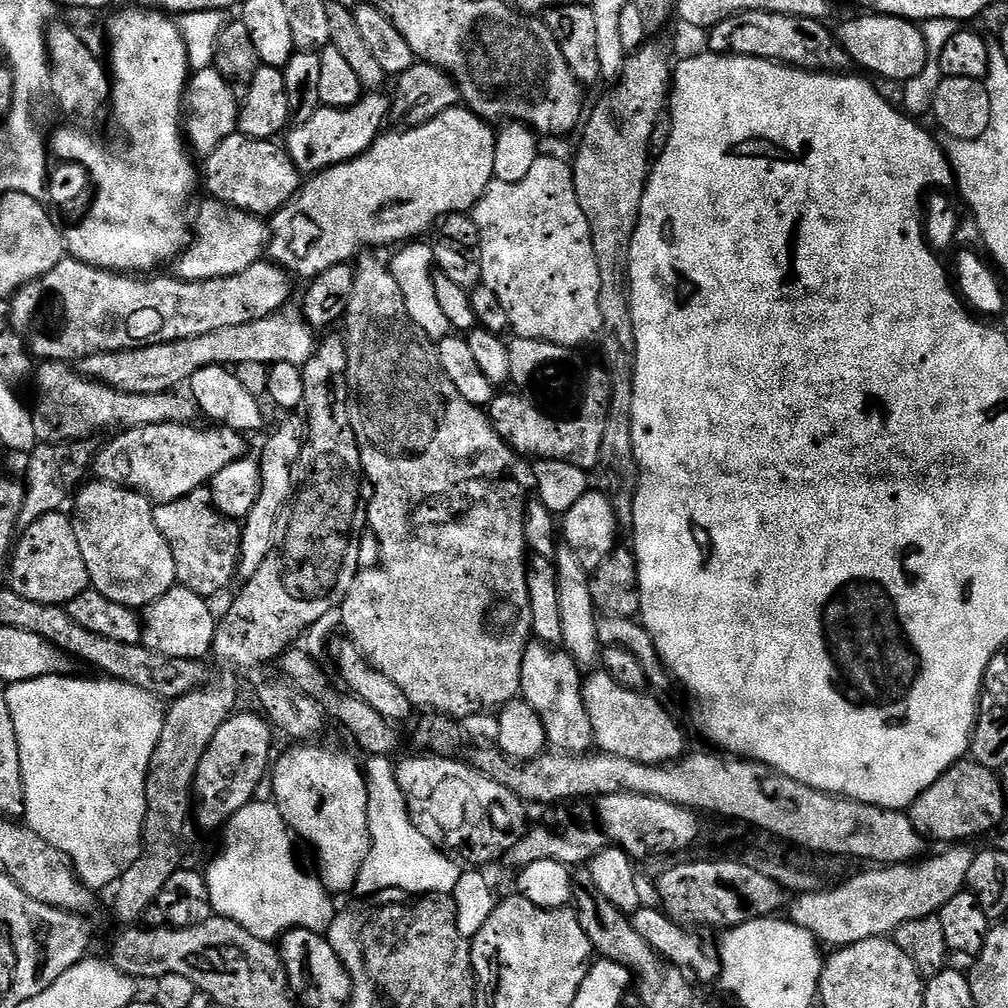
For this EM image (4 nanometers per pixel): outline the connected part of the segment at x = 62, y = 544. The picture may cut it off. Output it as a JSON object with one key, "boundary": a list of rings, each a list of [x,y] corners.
{"boundary":[[[57,510],[38,518],[38,522],[19,533],[10,556],[13,592],[30,598],[30,602],[67,606],[78,594],[89,591],[87,564],[75,537],[76,525]]]}

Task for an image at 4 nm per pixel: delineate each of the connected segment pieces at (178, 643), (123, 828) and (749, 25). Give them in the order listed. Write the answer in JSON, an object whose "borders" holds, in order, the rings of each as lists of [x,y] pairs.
{"borders":[[[[172,587],[168,593],[162,594],[154,603],[145,607],[142,612],[142,643],[145,648],[163,656],[174,658],[190,658],[191,660],[204,660],[212,651],[212,643],[216,637],[218,623],[217,613],[212,613],[212,608],[205,597],[194,594],[194,590]]],[[[69,674],[43,676],[37,680],[27,680],[7,685],[6,695],[10,706],[10,718],[14,718],[14,734],[18,734],[18,754],[20,769],[24,783],[24,815],[23,823],[27,824],[38,838],[42,838],[51,848],[55,848],[69,864],[76,869],[76,875],[87,888],[93,890],[111,889],[116,879],[126,874],[128,867],[136,861],[140,853],[142,830],[146,818],[146,774],[150,766],[150,758],[154,758],[154,746],[158,746],[158,738],[162,738],[165,705],[157,696],[146,690],[138,690],[138,686],[123,684],[121,680],[96,678],[100,680],[75,680]]],[[[746,10],[718,22],[707,33],[709,53],[717,56],[756,56],[760,60],[775,60],[777,64],[787,64],[789,68],[802,68],[806,72],[830,72],[840,74],[850,64],[847,50],[837,40],[833,29],[827,23],[801,16],[774,14],[766,10]]]]}

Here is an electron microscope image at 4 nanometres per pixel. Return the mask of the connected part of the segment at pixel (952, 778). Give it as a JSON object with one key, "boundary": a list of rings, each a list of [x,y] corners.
{"boundary":[[[966,758],[951,767],[939,779],[931,781],[913,799],[908,810],[912,825],[923,837],[931,836],[944,844],[964,842],[992,829],[998,822],[996,805],[1002,796],[1002,788],[995,771]]]}

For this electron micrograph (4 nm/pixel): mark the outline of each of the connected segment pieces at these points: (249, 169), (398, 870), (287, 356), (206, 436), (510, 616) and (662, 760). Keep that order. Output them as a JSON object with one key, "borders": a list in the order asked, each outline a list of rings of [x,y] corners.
{"borders":[[[[237,134],[222,141],[203,161],[202,184],[208,187],[211,199],[233,204],[251,216],[271,218],[300,191],[302,173],[281,145],[279,148],[272,140],[251,140]]],[[[373,756],[366,764],[366,772],[370,777],[370,815],[368,817],[368,835],[370,843],[368,851],[364,854],[364,861],[360,863],[360,872],[356,876],[354,885],[355,891],[360,891],[364,896],[372,896],[379,892],[379,903],[386,905],[404,905],[409,903],[412,894],[435,894],[437,896],[447,896],[452,894],[462,873],[461,866],[455,864],[448,856],[443,856],[432,844],[428,836],[423,836],[416,829],[416,824],[412,821],[412,816],[408,813],[410,801],[405,796],[403,790],[398,786],[396,770],[388,756]]],[[[285,306],[280,311],[266,318],[258,318],[254,322],[242,322],[242,326],[226,326],[226,330],[198,334],[198,338],[182,338],[121,352],[99,352],[79,361],[78,370],[83,376],[89,376],[119,392],[158,394],[187,385],[189,378],[206,366],[227,368],[242,362],[262,362],[269,366],[303,366],[315,354],[318,336],[312,325],[304,319],[303,311],[299,307],[292,307]]],[[[155,424],[113,435],[116,437],[96,453],[95,479],[120,484],[133,492],[141,492],[156,504],[165,504],[211,485],[218,470],[230,466],[235,460],[245,459],[245,437],[241,433],[233,428],[196,427],[192,424]]],[[[364,254],[355,261],[354,271],[354,290],[350,294],[350,302],[348,303],[348,313],[343,318],[343,327],[348,327],[346,331],[346,343],[348,345],[348,390],[350,393],[350,407],[352,409],[352,429],[356,435],[356,442],[360,446],[360,457],[362,458],[362,466],[364,467],[364,475],[367,483],[370,485],[370,499],[368,502],[368,528],[376,535],[376,540],[380,543],[380,568],[365,567],[354,578],[354,586],[350,586],[350,590],[346,594],[344,603],[338,609],[338,617],[344,623],[347,637],[358,646],[358,650],[368,659],[372,667],[377,668],[382,674],[386,674],[386,678],[390,678],[390,682],[394,682],[394,686],[398,686],[398,690],[402,690],[402,694],[406,694],[406,698],[410,698],[413,709],[423,711],[428,714],[439,714],[449,718],[455,718],[457,721],[464,721],[468,716],[478,716],[481,714],[491,713],[493,710],[499,710],[510,701],[520,696],[520,679],[522,678],[522,658],[526,654],[528,645],[533,639],[532,631],[532,596],[528,591],[528,579],[530,577],[530,564],[524,561],[524,552],[526,553],[526,545],[524,543],[524,512],[528,509],[530,493],[534,488],[534,468],[525,457],[517,454],[509,444],[505,444],[504,440],[497,434],[496,426],[492,423],[489,413],[485,411],[479,404],[471,404],[466,402],[466,398],[462,398],[462,394],[458,394],[458,390],[454,390],[454,386],[446,378],[446,374],[440,365],[440,353],[437,345],[426,335],[426,333],[416,325],[410,318],[410,314],[406,310],[406,302],[402,298],[402,290],[398,290],[398,282],[394,282],[394,274],[391,267],[387,263],[384,264],[378,257],[372,256],[376,254]]],[[[608,671],[595,672],[584,680],[584,705],[586,714],[590,714],[592,738],[599,751],[647,764],[671,764],[685,755],[684,732],[676,725],[675,718],[655,700],[655,695],[628,689]]]]}

